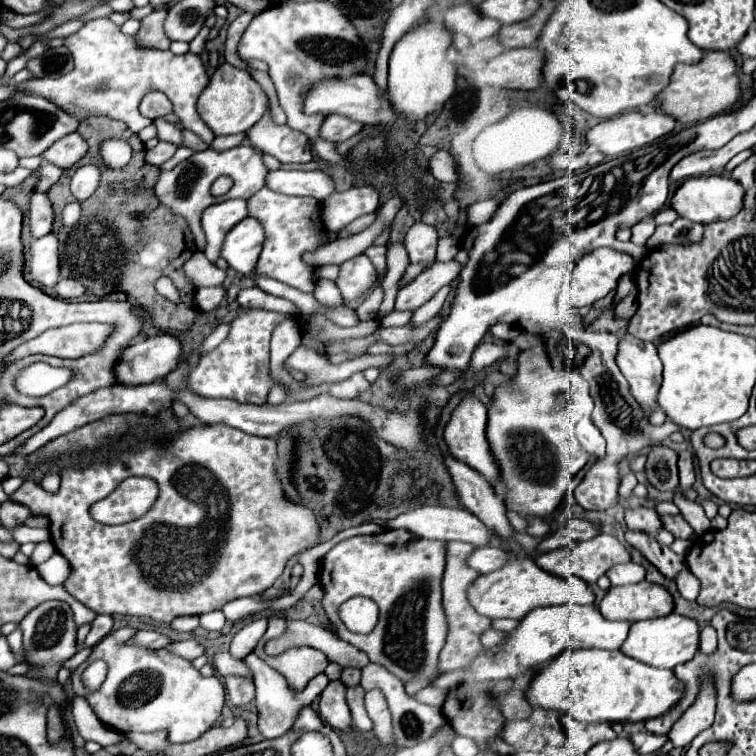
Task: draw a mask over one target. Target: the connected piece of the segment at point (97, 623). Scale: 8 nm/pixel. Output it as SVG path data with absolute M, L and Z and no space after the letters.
M97 615L97 619L91 623L91 631L85 639L85 647L93 647L99 643L105 635L109 635L113 629L113 617L111 615Z

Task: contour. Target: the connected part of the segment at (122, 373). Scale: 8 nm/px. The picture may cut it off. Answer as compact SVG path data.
M175 335L147 337L123 351L117 377L123 385L145 385L175 371L181 359L181 339Z

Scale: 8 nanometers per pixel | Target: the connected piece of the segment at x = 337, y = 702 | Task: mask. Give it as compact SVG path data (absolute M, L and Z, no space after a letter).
M329 681L319 699L319 713L325 721L343 733L351 733L351 713L345 701L345 685L341 681Z

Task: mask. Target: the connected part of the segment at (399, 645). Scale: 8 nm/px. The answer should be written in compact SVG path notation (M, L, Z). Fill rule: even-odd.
M389 529L377 535L357 535L335 545L323 559L323 569L319 575L319 583L323 589L323 609L327 619L337 625L337 635L357 649L365 651L367 657L383 665L387 671L397 675L401 681L407 679L435 679L437 677L437 657L443 647L447 635L447 623L441 607L441 577L445 569L445 541L433 541L415 537L407 529ZM361 595L369 597L379 605L379 621L371 633L353 633L339 619L339 603Z

